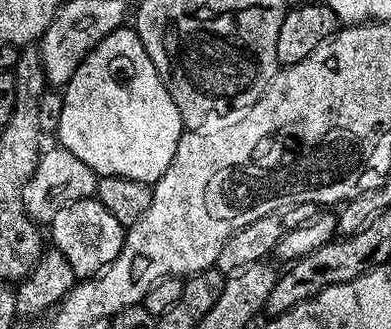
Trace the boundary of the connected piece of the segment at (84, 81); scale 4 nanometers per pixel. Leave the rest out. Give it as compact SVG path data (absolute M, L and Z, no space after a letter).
M136 27L116 28L87 54L63 89L63 114L55 136L60 147L87 162L98 177L118 176L152 185L171 166L183 125Z

